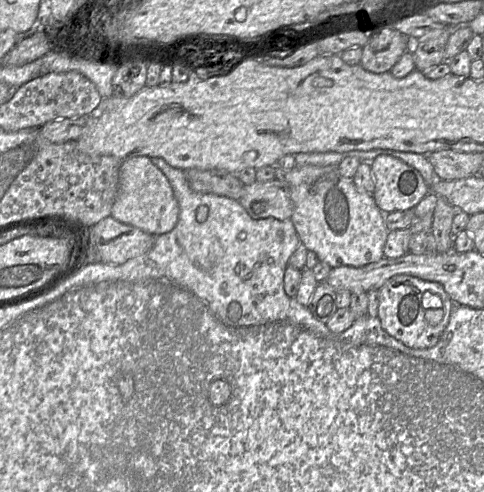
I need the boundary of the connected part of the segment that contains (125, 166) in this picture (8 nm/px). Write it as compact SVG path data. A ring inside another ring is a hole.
M136 156L123 160L111 217L152 236L159 236L171 232L176 227L179 214L180 207L172 186L162 171L152 163L151 158Z

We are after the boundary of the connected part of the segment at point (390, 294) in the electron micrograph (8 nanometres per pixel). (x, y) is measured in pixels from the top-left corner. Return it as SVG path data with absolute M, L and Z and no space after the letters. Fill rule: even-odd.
M396 275L379 289L378 318L382 328L392 337L413 349L434 347L448 326L454 302L440 283L425 281L410 275ZM425 292L437 295L444 308L444 317L438 325L432 326L425 319L422 297Z

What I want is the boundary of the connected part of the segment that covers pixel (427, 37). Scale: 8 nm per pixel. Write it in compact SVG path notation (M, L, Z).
M445 27L443 30L434 30L425 34L419 40L412 40L407 51L414 55L414 63L416 70L428 70L443 61L445 61L445 47L453 30L458 27Z

